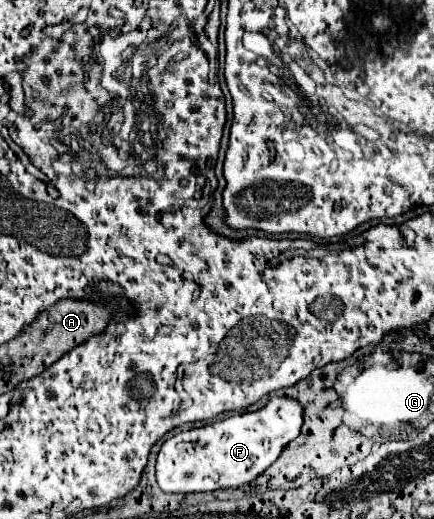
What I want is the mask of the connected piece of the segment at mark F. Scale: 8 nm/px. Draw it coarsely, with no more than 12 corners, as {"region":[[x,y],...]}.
{"region":[[303,405],[177,433],[157,455],[165,493],[241,487],[301,433]]}

